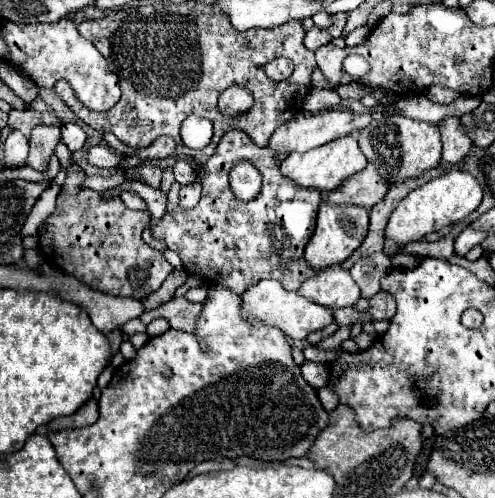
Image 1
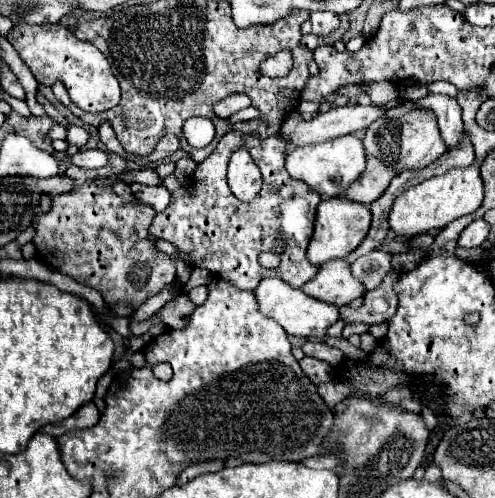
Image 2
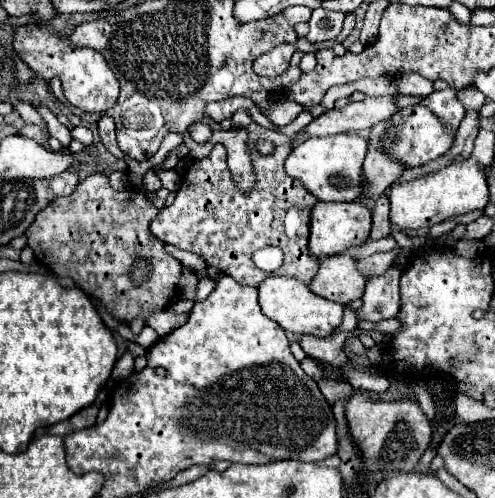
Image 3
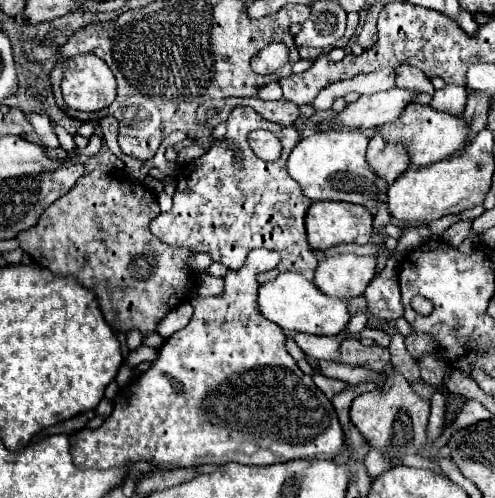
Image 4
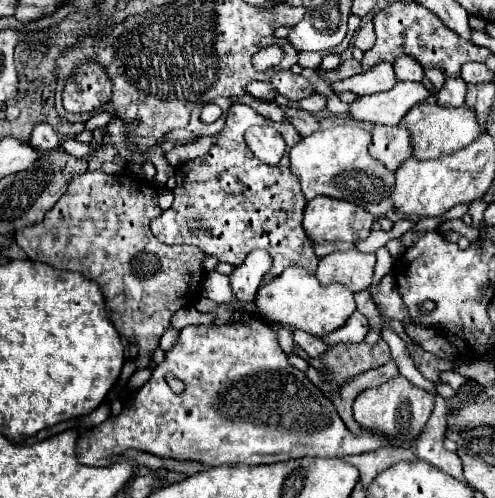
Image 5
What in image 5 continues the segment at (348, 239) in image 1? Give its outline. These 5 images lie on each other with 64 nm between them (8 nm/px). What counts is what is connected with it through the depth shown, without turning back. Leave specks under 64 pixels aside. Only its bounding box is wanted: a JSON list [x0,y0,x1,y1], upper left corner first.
[302,196,374,244]

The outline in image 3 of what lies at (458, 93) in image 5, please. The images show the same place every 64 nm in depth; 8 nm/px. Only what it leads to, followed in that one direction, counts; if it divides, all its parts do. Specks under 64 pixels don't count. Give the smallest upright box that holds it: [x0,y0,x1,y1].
[422,88,466,130]

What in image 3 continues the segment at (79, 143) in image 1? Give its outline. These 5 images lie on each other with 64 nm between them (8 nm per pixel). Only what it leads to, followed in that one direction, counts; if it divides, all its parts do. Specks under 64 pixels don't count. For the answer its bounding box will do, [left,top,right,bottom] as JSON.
[70,126,92,146]

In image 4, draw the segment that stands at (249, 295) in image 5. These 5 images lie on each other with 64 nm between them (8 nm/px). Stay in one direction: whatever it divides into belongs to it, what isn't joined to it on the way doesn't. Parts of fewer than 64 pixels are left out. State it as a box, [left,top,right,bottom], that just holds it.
[70,250,348,482]

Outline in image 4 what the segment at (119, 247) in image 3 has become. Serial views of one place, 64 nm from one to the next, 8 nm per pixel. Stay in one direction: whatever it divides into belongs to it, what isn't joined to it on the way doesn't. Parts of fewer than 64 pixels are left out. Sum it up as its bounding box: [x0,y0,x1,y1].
[18,170,194,334]

